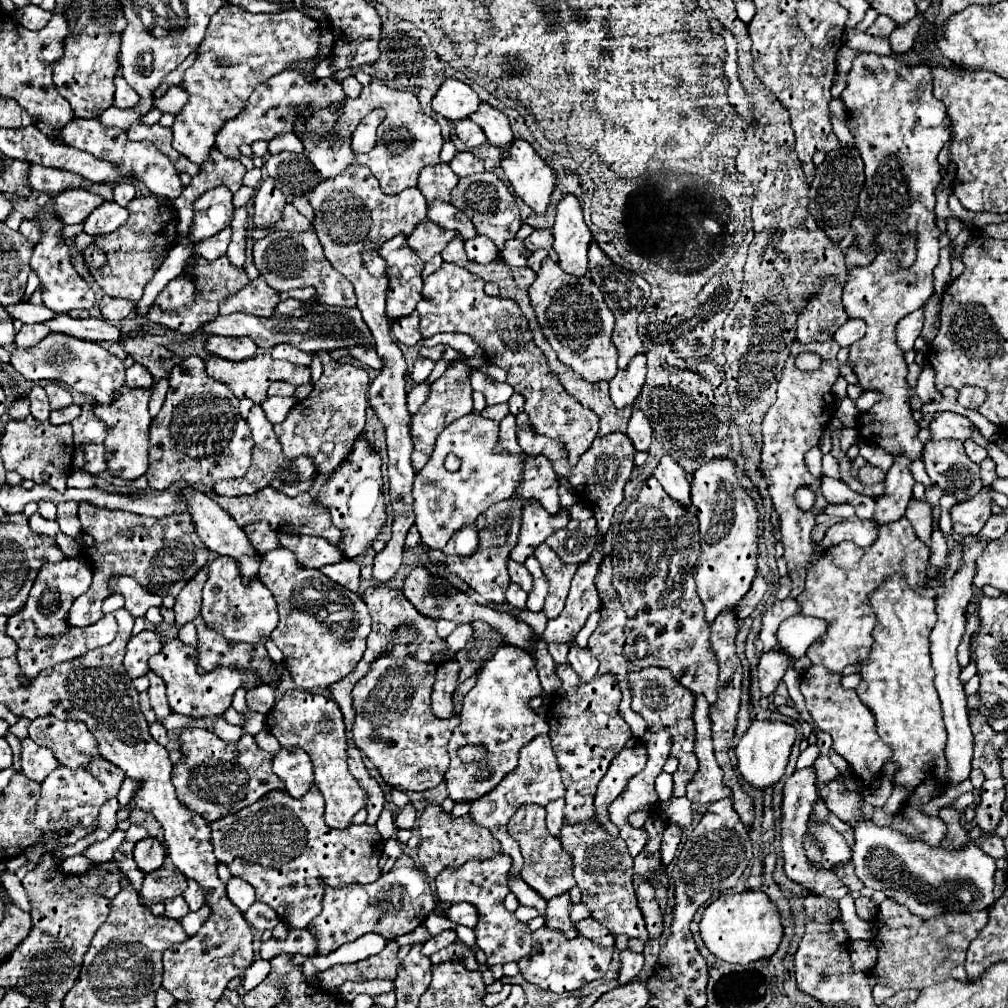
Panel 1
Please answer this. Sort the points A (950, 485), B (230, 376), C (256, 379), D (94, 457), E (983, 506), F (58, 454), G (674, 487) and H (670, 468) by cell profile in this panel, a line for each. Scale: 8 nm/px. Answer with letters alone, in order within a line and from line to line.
A
B C
D
E
F
G H

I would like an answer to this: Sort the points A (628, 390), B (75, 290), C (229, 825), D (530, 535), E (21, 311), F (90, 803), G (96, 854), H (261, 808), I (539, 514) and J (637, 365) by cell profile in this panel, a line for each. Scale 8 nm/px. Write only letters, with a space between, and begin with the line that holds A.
A J
B
C H
D I
E
F
G

